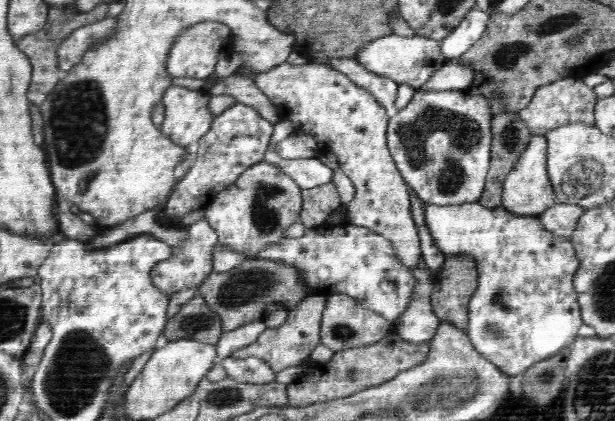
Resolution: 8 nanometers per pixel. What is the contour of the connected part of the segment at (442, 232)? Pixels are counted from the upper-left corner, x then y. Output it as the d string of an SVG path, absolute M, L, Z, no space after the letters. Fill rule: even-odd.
M478 202L464 203L463 205L432 207L426 204L424 207L425 226L429 230L430 236L433 238L433 243L440 252L452 260L453 257L466 257L472 259L477 268L478 283L475 292L469 301L468 309L468 329L467 335L471 340L472 346L487 357L494 365L498 366L504 373L510 376L520 375L524 373L528 367L532 367L535 363L552 357L564 347L570 345L579 337L578 329L582 325L581 309L577 300L577 293L573 287L573 280L576 273L579 271L580 261L575 256L575 249L572 243L567 239L556 236L554 233L547 231L536 216L512 214L510 210L504 210L502 207L486 207Z

